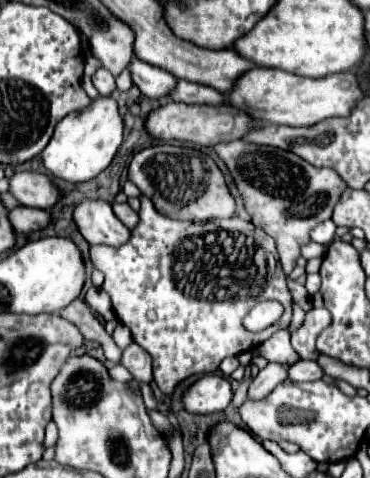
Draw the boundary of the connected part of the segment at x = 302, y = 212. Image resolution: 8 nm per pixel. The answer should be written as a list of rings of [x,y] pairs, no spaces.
[[[238,139],[220,143],[214,149],[228,165],[252,223],[276,241],[282,269],[290,275],[296,265],[294,261],[300,255],[300,247],[310,241],[310,229],[332,217],[332,209],[348,185],[344,185],[344,179],[334,169],[314,167],[302,157],[276,147],[264,147]]]

